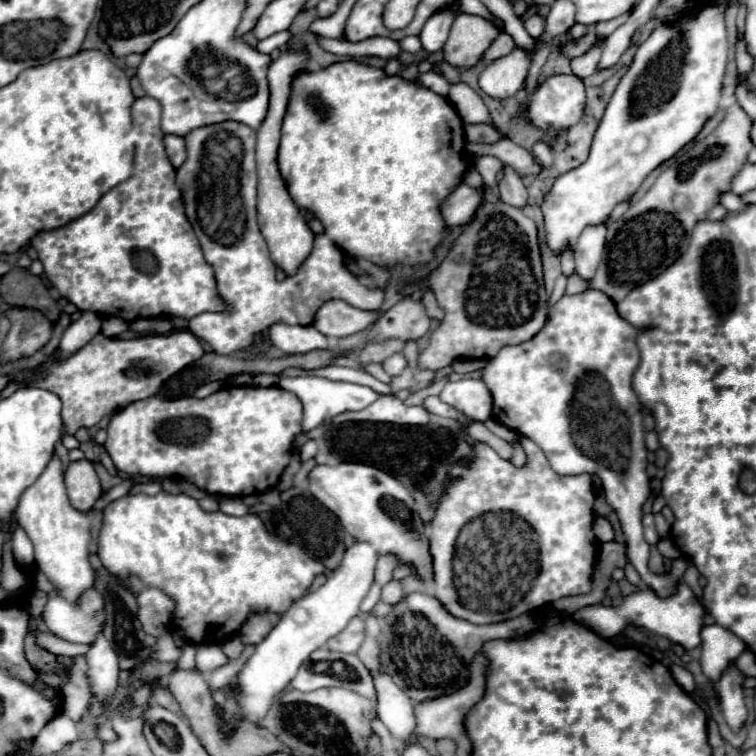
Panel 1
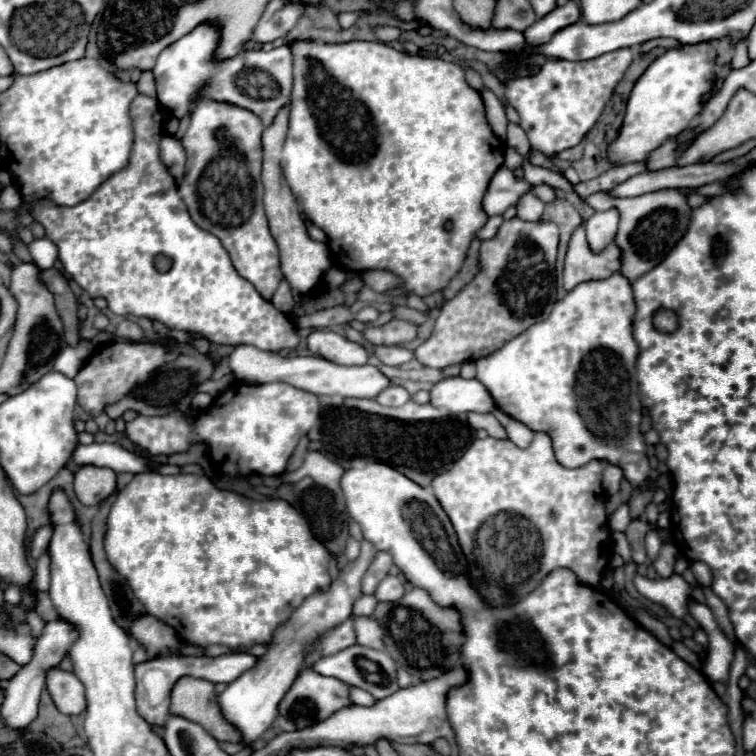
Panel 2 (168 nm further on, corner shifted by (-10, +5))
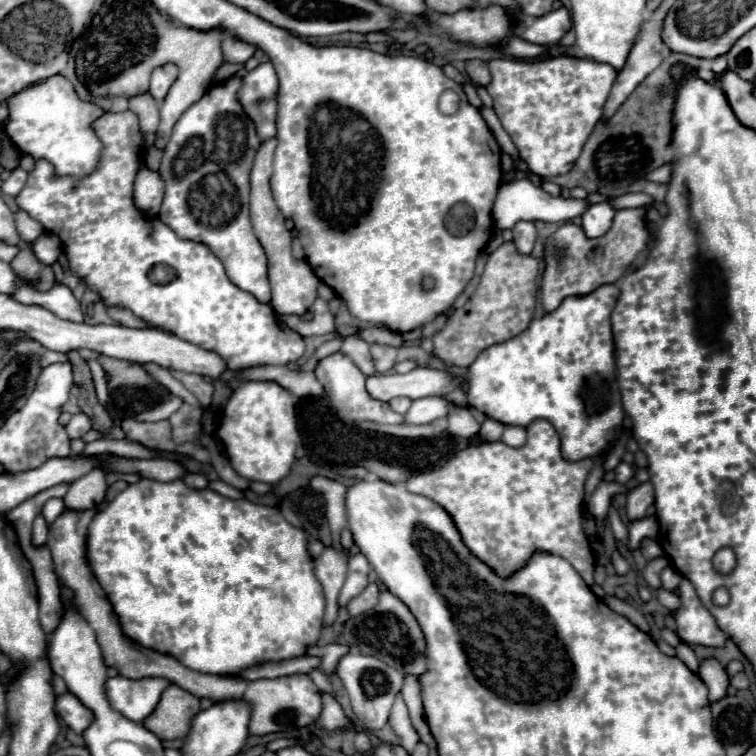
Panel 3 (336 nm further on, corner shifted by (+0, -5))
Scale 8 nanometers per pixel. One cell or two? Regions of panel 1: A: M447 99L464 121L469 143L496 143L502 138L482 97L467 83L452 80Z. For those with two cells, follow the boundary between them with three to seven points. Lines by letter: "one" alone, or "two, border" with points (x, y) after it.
A: two, border (465, 124), (482, 122), (490, 124), (498, 130)

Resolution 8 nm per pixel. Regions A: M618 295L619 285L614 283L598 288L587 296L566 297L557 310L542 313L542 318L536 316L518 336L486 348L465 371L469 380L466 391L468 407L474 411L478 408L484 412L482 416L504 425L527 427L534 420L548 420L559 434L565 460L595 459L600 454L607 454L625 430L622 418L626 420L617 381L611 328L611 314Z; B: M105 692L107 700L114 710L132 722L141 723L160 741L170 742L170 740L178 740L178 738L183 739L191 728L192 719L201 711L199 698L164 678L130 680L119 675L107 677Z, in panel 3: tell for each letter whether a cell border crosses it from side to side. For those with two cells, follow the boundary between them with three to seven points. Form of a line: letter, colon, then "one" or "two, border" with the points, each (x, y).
A: one
B: two, border (170, 683), (161, 692), (153, 710), (140, 722)

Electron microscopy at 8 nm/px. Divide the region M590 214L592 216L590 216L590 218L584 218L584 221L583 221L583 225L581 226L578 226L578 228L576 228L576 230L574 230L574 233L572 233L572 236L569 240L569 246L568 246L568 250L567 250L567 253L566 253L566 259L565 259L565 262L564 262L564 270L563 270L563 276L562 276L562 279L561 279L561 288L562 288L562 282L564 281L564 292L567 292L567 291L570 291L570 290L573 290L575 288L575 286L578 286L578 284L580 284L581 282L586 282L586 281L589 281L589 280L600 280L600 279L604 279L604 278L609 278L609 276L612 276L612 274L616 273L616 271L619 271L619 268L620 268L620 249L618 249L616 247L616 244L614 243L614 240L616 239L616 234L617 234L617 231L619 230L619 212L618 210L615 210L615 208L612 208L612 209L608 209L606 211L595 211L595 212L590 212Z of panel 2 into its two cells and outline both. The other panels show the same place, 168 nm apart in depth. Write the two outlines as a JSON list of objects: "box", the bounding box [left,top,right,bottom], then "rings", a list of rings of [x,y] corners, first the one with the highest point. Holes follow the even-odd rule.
[{"box":[583,208,619,254],"rings":[[[612,208],[590,214],[590,218],[584,218],[583,226],[590,249],[598,254],[614,243],[619,230],[619,212]]]},{"box":[561,225,621,292],"rings":[[[583,225],[578,226],[578,228],[574,230],[574,233],[572,233],[565,258],[564,273],[561,279],[561,288],[562,282],[564,281],[564,289],[562,289],[564,292],[573,290],[575,286],[578,286],[581,282],[609,278],[609,276],[612,276],[616,271],[619,271],[621,265],[619,260],[620,249],[616,247],[615,243],[609,244],[604,251],[598,254],[595,254],[595,252],[590,249]]]}]

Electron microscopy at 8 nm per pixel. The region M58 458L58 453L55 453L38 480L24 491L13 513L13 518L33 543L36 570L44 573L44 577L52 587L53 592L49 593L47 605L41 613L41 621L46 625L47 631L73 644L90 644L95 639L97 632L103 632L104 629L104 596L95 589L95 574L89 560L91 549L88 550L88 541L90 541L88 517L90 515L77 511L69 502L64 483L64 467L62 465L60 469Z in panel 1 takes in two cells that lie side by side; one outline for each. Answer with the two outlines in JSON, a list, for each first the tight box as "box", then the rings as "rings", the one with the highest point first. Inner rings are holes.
[{"box":[13,453,95,604],"rings":[[[55,453],[38,480],[24,491],[13,518],[33,543],[36,570],[44,573],[55,594],[75,604],[84,591],[94,586],[95,581],[95,574],[89,560],[91,549],[88,550],[90,515],[77,511],[69,502],[64,483],[64,467],[62,465],[60,469],[58,458],[58,453]]]},{"box":[41,586,104,644],"rings":[[[93,586],[72,604],[54,592],[49,593],[41,621],[47,631],[73,644],[90,644],[104,629],[104,596]]]}]

